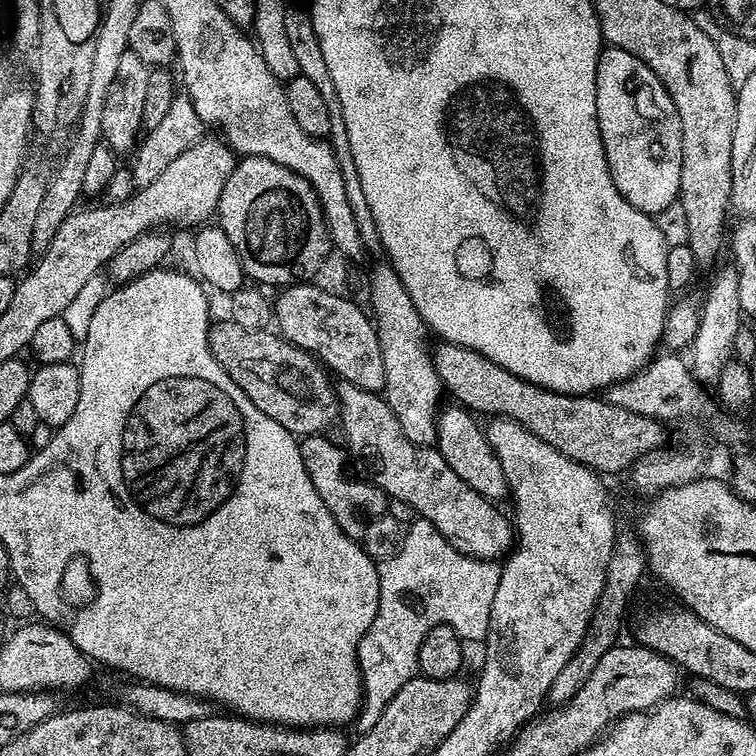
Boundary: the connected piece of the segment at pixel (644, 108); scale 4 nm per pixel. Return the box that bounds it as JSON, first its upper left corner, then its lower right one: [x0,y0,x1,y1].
[596,47,682,214]

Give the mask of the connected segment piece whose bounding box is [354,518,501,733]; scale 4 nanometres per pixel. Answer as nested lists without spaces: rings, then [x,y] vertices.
[[[413,519],[407,527],[399,548],[388,559],[378,564],[378,610],[370,630],[360,640],[356,660],[360,663],[360,682],[362,685],[362,707],[354,721],[357,733],[370,730],[382,710],[406,686],[406,682],[417,675],[418,650],[422,638],[435,624],[448,624],[460,635],[461,641],[483,641],[490,626],[490,606],[494,606],[494,594],[498,591],[498,578],[501,565],[495,560],[476,560],[462,554],[428,520]]]

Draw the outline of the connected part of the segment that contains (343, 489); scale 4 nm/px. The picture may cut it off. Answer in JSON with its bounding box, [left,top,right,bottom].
[299,434,386,542]

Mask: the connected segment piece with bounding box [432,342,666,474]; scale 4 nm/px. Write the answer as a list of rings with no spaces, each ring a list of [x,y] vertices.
[[[447,342],[437,345],[432,352],[432,361],[444,383],[445,393],[449,397],[452,395],[455,403],[473,414],[485,412],[488,418],[510,418],[530,434],[542,438],[542,442],[554,446],[554,450],[566,454],[566,458],[586,465],[597,474],[627,473],[646,454],[659,452],[665,447],[665,425],[659,420],[622,410],[622,406],[614,406],[608,399],[596,394],[567,396],[531,384],[510,374],[510,370],[502,370],[498,362],[490,362],[490,358],[478,354],[478,350]]]

